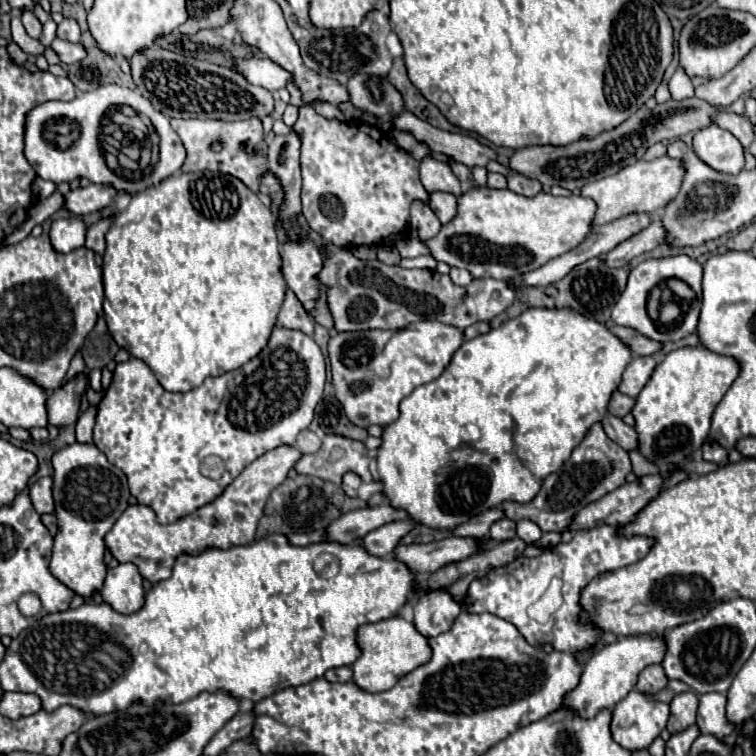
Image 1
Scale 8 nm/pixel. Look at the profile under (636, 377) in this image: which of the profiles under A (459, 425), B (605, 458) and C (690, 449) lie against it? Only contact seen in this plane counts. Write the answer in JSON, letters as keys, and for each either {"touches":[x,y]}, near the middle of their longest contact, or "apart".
{"A":{"touches":[622,371]},"B":"apart","C":{"touches":[648,379]}}

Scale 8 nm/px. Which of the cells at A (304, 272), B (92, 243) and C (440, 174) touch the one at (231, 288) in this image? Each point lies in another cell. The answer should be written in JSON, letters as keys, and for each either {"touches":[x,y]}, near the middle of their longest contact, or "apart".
{"A":{"touches":[281,264]},"B":{"touches":[105,235]},"C":"apart"}

